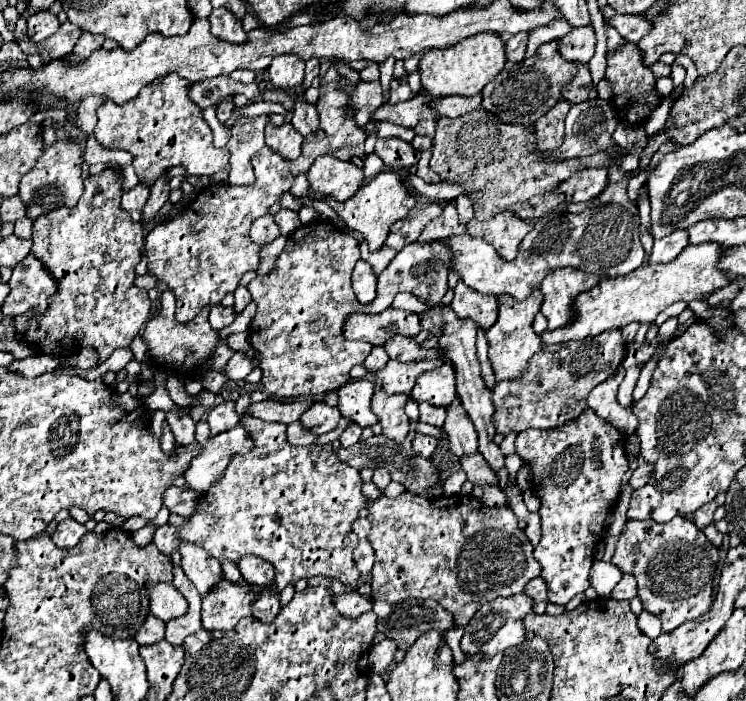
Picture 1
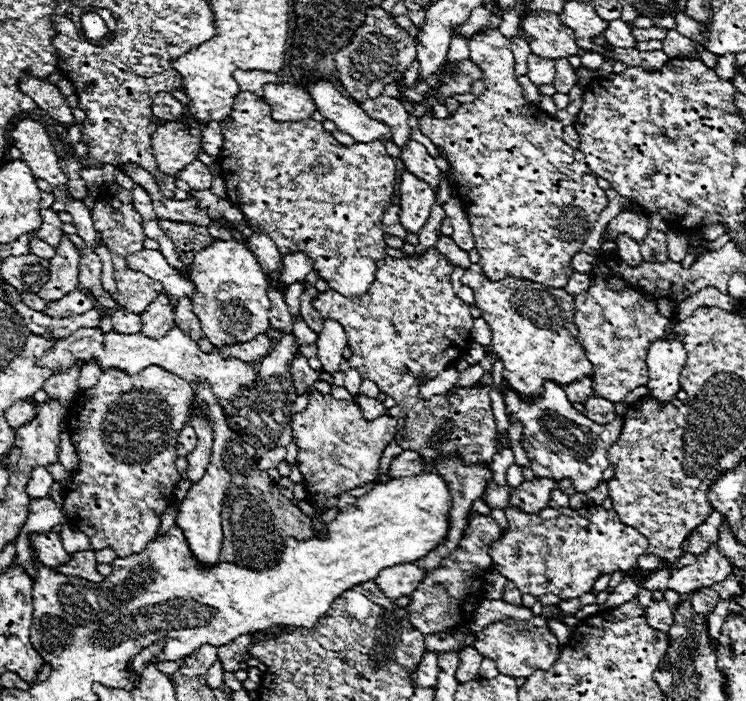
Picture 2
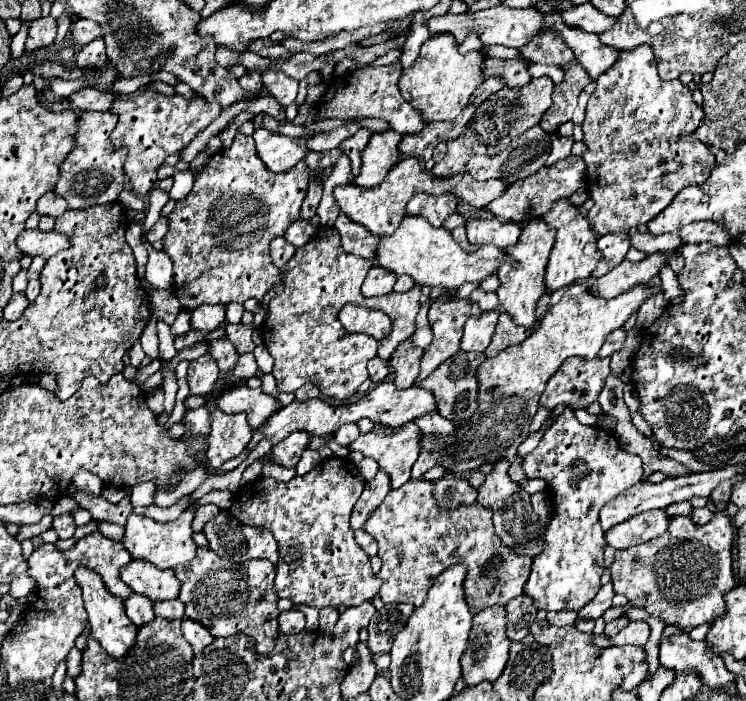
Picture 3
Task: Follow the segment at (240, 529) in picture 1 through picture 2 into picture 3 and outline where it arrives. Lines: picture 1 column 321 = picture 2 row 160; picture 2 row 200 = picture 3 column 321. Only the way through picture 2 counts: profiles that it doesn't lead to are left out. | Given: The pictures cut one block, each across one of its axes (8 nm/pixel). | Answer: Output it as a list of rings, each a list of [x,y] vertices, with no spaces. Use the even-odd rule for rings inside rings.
[[[334,456],[322,460],[308,474],[294,476],[290,482],[262,478],[234,494],[230,512],[242,524],[268,528],[280,546],[274,580],[280,598],[314,608],[350,608],[370,602],[378,594],[382,580],[374,576],[368,554],[356,544],[354,530],[350,528],[350,514],[364,484],[364,478],[350,460]]]

